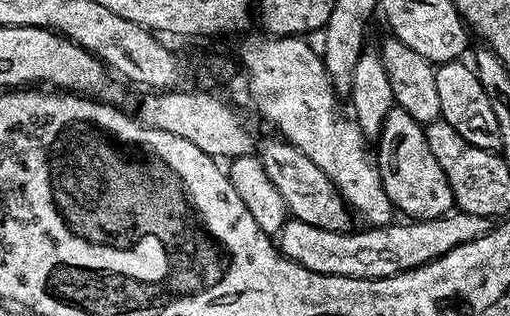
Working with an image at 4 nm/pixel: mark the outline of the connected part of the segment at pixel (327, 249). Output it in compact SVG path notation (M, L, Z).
M451 212L440 218L423 218L421 220L402 220L399 226L387 224L373 228L362 228L359 234L341 230L325 230L319 226L308 224L304 220L291 217L276 235L276 246L283 258L291 258L296 264L321 274L336 276L352 276L353 278L391 278L405 270L428 264L456 248L460 244L468 244L480 236L484 236L492 228L491 219L484 216L472 216L461 212Z

